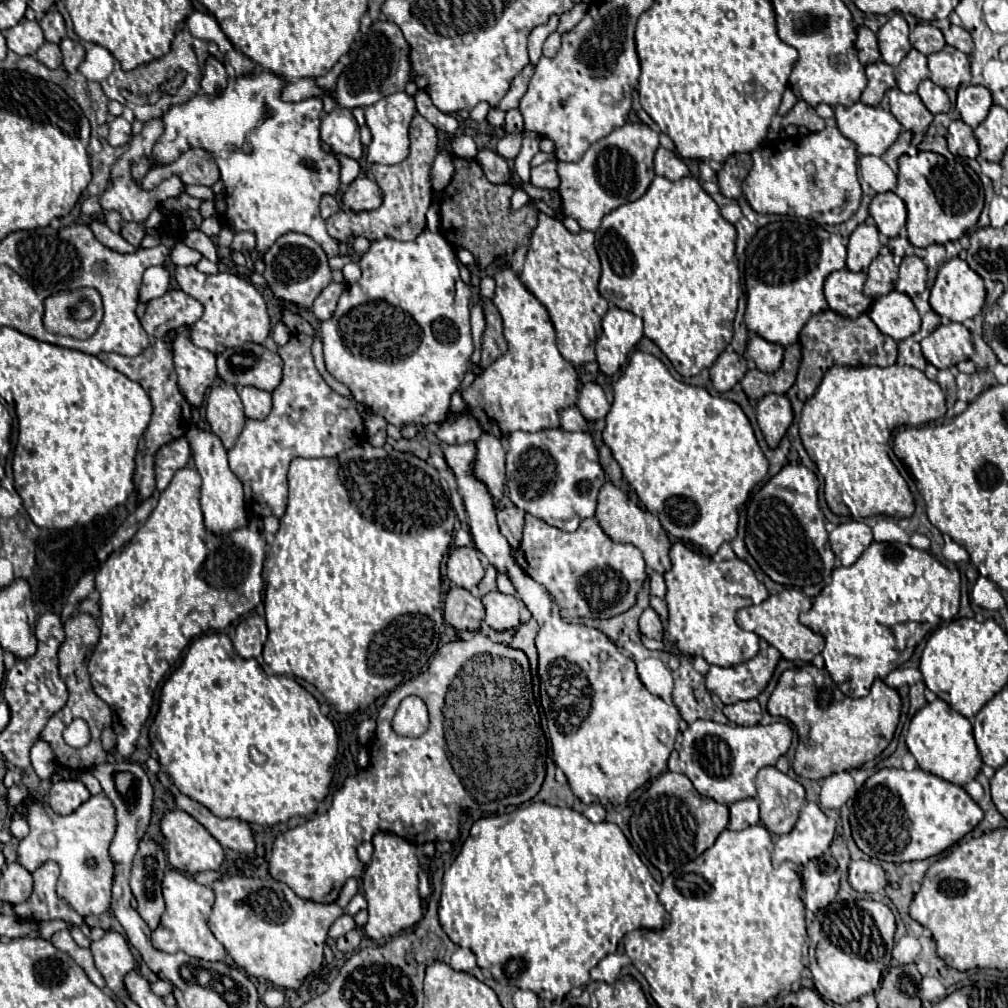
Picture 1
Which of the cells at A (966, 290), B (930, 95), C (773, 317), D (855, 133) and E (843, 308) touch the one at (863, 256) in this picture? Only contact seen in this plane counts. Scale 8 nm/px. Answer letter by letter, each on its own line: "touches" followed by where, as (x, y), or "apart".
A: apart
B: apart
C: touches (846, 253)
D: apart
E: touches (856, 271)

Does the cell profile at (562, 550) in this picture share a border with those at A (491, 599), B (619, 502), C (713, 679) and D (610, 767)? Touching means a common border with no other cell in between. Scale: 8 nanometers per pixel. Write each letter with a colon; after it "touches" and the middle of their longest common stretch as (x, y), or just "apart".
A: apart
B: touches (622, 542)
C: apart
D: touches (552, 598)

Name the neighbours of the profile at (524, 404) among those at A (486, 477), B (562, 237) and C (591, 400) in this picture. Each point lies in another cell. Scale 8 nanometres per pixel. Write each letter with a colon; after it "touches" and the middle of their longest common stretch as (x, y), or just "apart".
A: touches (494, 436)
B: touches (549, 319)
C: touches (577, 394)

